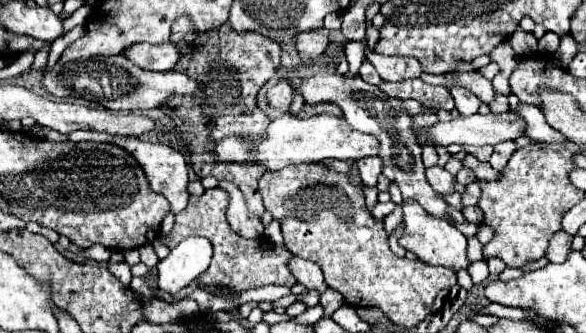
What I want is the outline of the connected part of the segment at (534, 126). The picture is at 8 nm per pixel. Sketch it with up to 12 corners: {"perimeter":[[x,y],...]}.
{"perimeter":[[519,104],[527,136],[535,142],[565,142],[543,118],[541,110]]}

